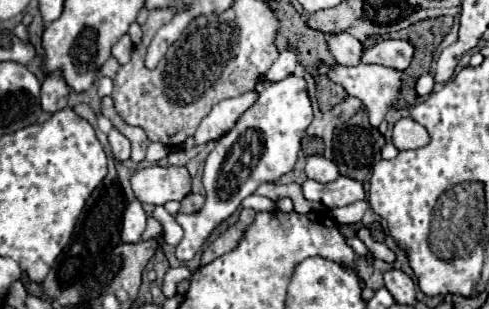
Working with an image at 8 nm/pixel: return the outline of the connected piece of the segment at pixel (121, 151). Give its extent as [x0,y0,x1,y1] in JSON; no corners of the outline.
[109,129,131,161]

